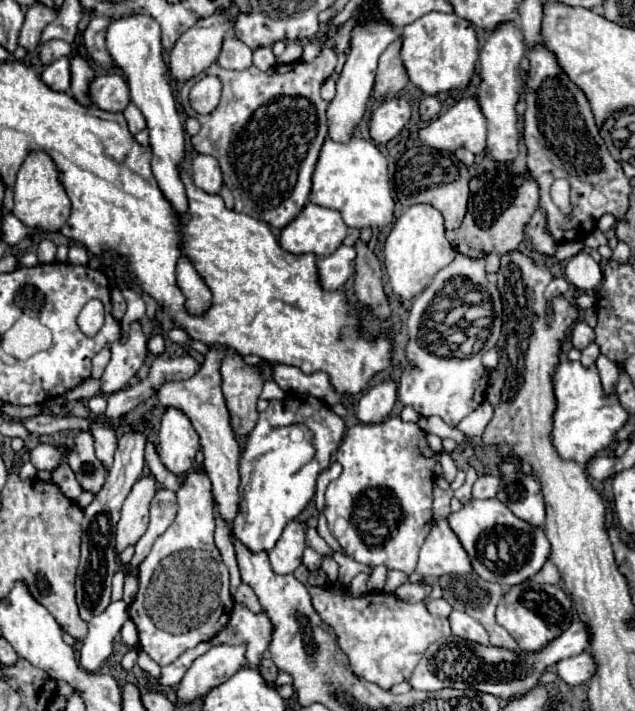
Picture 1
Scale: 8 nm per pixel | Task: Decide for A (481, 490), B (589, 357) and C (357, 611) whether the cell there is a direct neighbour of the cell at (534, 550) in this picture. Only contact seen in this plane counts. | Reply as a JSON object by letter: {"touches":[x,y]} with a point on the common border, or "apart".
{"A":{"touches":[483,498]},"B":"apart","C":"apart"}

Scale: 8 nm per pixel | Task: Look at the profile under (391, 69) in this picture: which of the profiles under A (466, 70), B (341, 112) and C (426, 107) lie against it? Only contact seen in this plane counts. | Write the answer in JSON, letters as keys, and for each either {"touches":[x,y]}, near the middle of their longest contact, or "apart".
{"A":{"touches":[403,62]},"B":{"touches":[377,63]},"C":"apart"}

